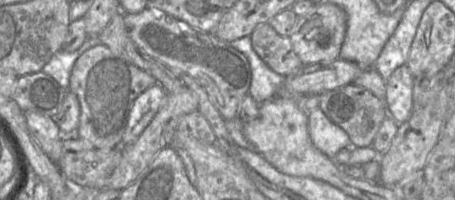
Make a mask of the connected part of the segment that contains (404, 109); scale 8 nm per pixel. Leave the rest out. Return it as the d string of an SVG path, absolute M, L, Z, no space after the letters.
M402 65L386 81L386 117L390 114L398 124L405 122L412 113L413 79L408 67Z

